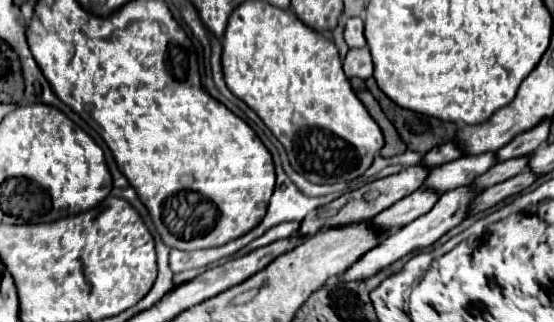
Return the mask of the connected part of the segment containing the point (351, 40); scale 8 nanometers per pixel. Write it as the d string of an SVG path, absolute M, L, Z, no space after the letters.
M348 18L346 30L344 30L344 38L346 38L346 44L350 48L364 48L366 46L362 18Z

